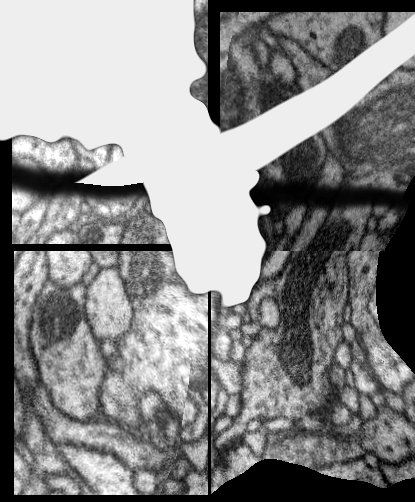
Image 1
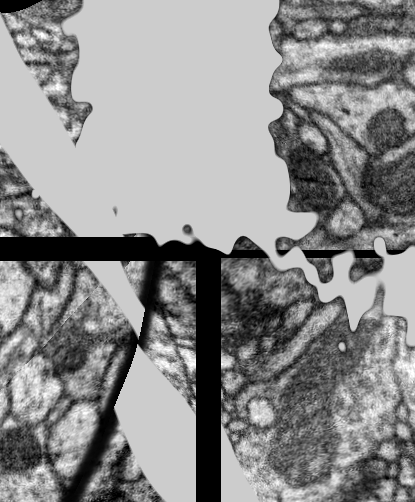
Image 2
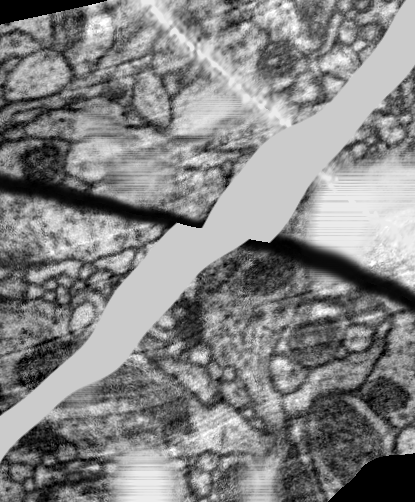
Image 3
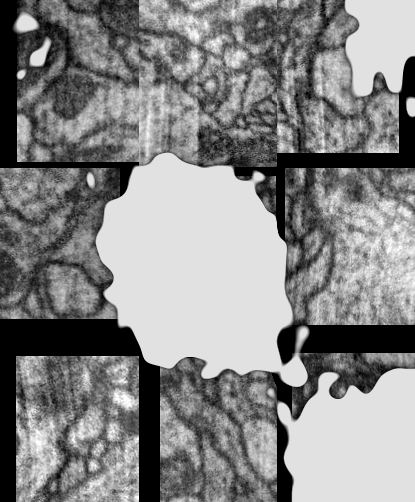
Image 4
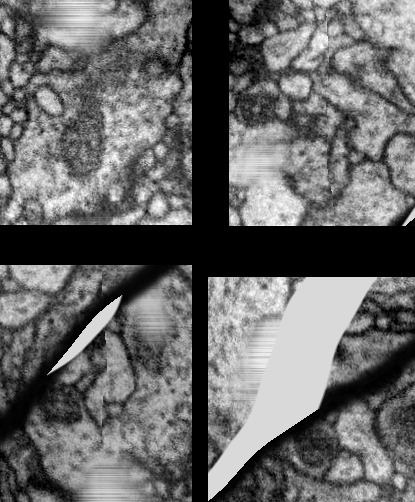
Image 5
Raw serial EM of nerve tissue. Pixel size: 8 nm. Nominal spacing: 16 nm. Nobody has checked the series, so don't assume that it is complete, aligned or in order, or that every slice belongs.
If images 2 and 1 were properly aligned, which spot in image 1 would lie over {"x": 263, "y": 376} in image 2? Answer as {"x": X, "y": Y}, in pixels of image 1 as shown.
{"x": 271, "y": 271}

